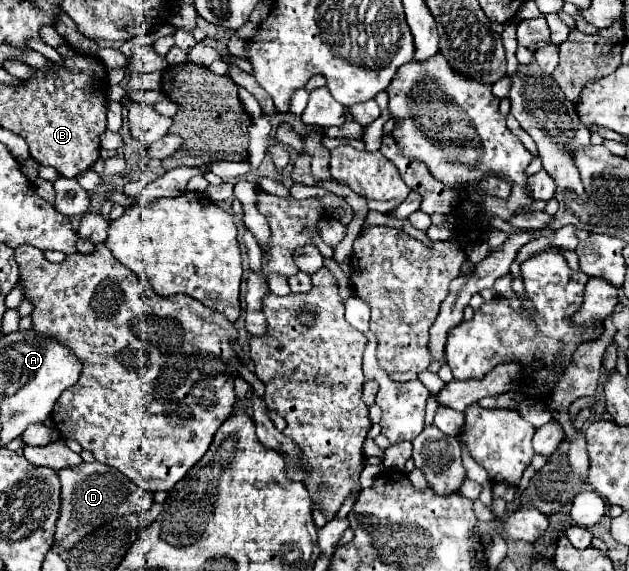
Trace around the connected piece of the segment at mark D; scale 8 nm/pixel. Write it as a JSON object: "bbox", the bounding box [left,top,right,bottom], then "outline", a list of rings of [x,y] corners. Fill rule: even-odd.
{"bbox":[55,461,153,551],"outline":[[[83,461],[75,467],[65,467],[59,471],[59,481],[61,481],[61,511],[55,525],[57,527],[55,545],[61,545],[65,551],[71,551],[71,547],[79,539],[95,531],[95,527],[101,527],[103,523],[127,513],[145,513],[153,505],[151,491],[137,487],[121,471],[99,461],[93,463]]]}

